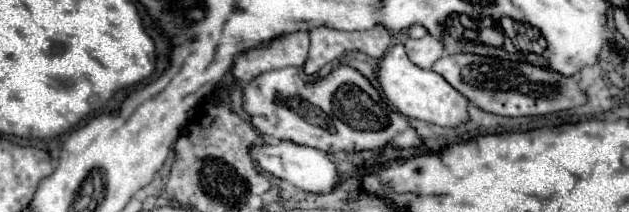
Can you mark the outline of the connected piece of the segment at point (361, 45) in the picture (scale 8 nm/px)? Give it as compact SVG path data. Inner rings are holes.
M375 25L365 31L335 31L331 27L315 27L309 31L311 47L303 71L307 75L317 75L319 69L343 57L349 51L361 51L369 57L381 59L391 45L391 35L383 25Z

